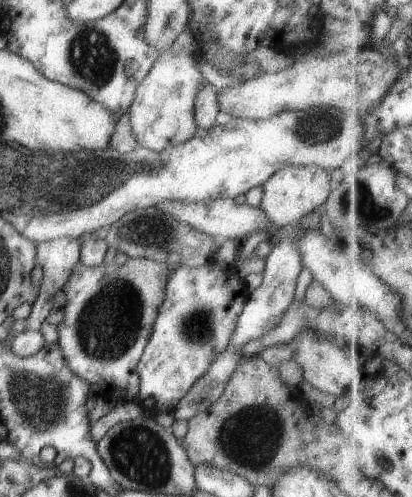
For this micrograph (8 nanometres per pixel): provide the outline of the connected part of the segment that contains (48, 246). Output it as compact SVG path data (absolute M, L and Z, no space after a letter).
M58 238L36 243L36 266L42 269L43 281L39 295L31 304L31 313L26 318L26 330L38 331L48 313L54 309L53 300L57 291L62 291L81 260L81 241L76 238Z

